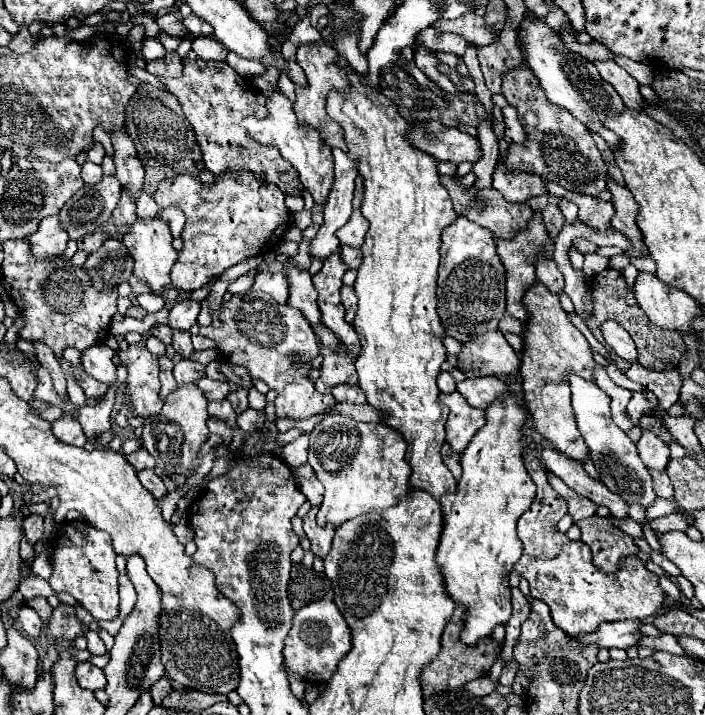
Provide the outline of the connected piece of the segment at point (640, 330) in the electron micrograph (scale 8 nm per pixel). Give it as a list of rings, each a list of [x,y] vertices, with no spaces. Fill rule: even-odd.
[[[605,268],[603,272],[599,272],[597,276],[589,278],[589,288],[591,288],[591,296],[593,296],[593,314],[587,322],[589,330],[593,332],[593,336],[603,342],[603,334],[601,334],[601,324],[605,320],[615,320],[619,322],[635,340],[637,344],[637,362],[649,370],[671,370],[679,364],[681,356],[685,354],[687,346],[683,342],[683,338],[677,332],[669,332],[667,328],[659,328],[657,324],[653,324],[649,320],[649,316],[645,316],[645,312],[641,312],[633,290],[625,286],[623,274],[615,268]]]

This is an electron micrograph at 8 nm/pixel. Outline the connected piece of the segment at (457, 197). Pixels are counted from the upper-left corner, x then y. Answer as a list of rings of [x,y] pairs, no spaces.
[[[441,176],[441,184],[447,188],[449,198],[453,202],[453,208],[459,216],[465,216],[467,220],[491,230],[497,238],[511,238],[517,230],[525,228],[529,216],[533,214],[533,210],[523,202],[523,204],[513,204],[507,202],[501,192],[497,192],[495,188],[477,188],[477,186],[463,186],[461,184],[461,176]]]

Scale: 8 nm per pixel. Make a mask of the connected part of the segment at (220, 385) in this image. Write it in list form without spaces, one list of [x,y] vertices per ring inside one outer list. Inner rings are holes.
[[[201,378],[197,380],[197,386],[203,390],[203,394],[209,400],[221,400],[229,394],[229,382],[227,380],[213,380],[213,378]]]

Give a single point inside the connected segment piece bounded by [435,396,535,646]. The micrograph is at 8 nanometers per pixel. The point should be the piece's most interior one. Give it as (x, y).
(479, 546)

